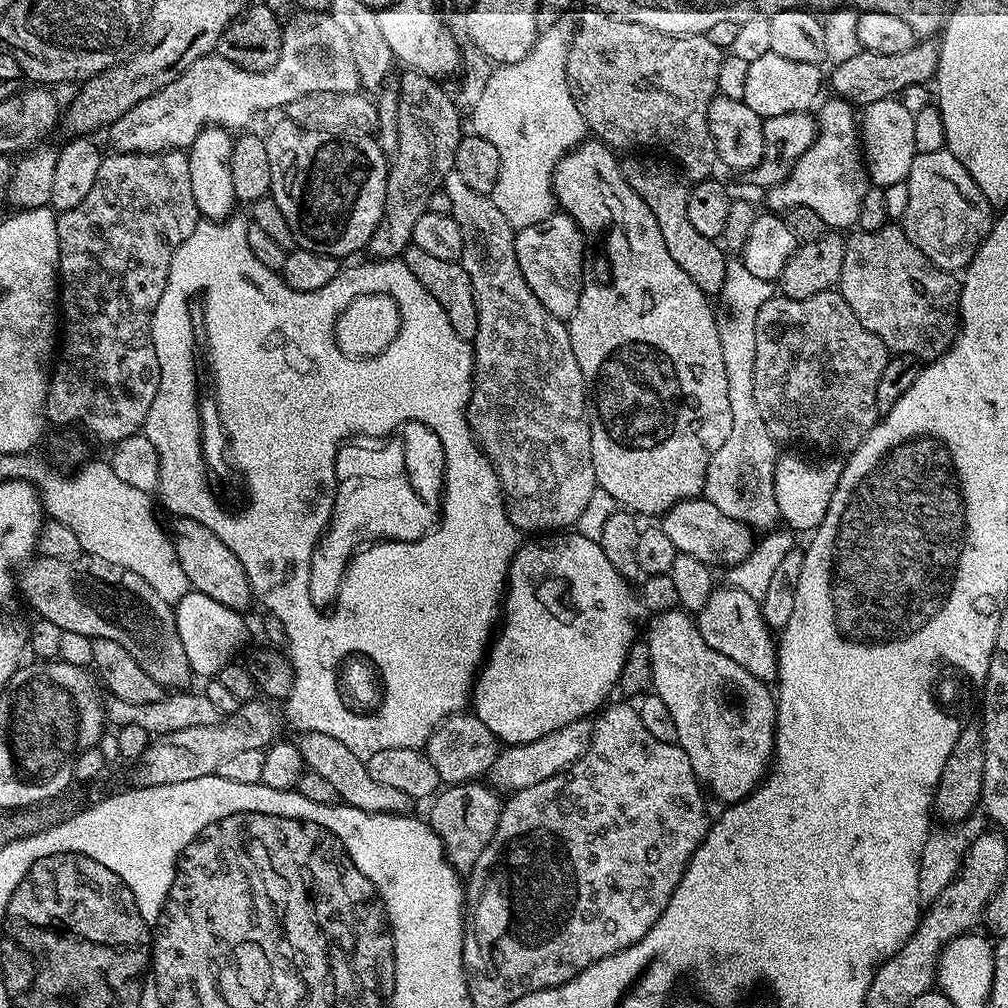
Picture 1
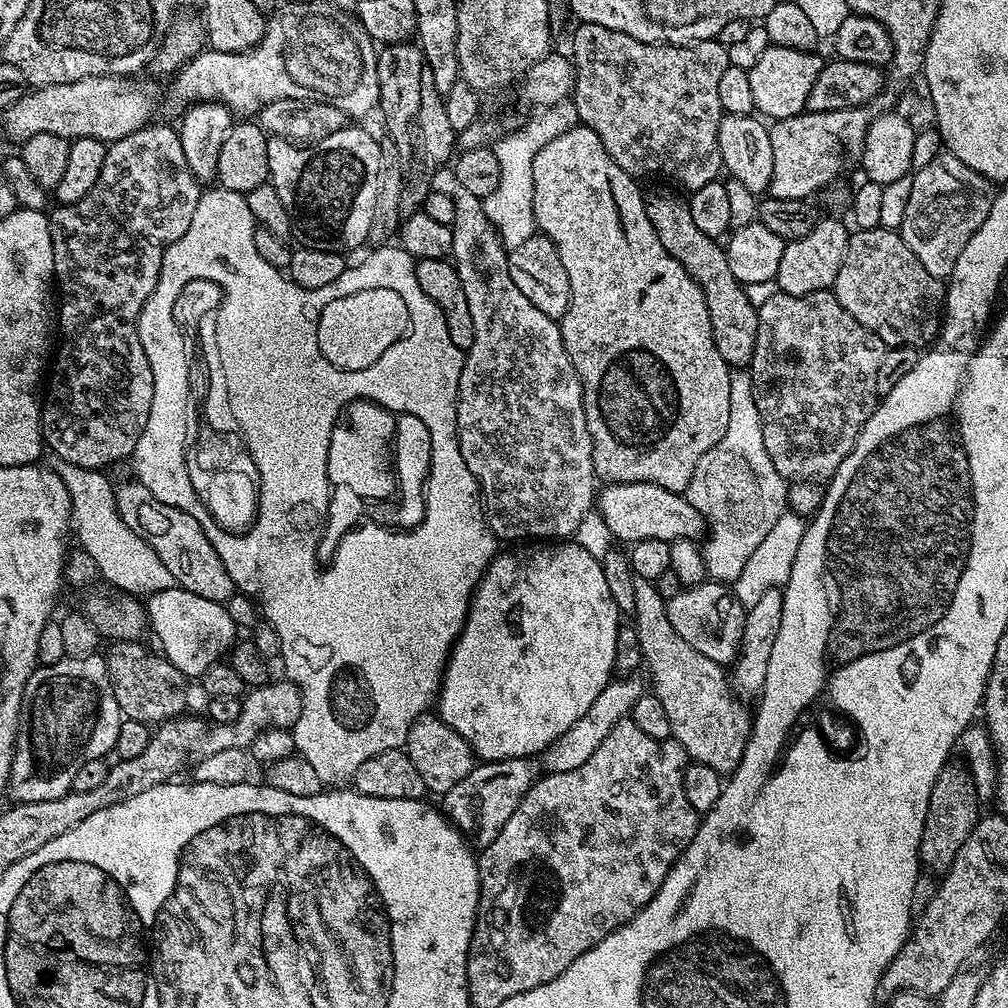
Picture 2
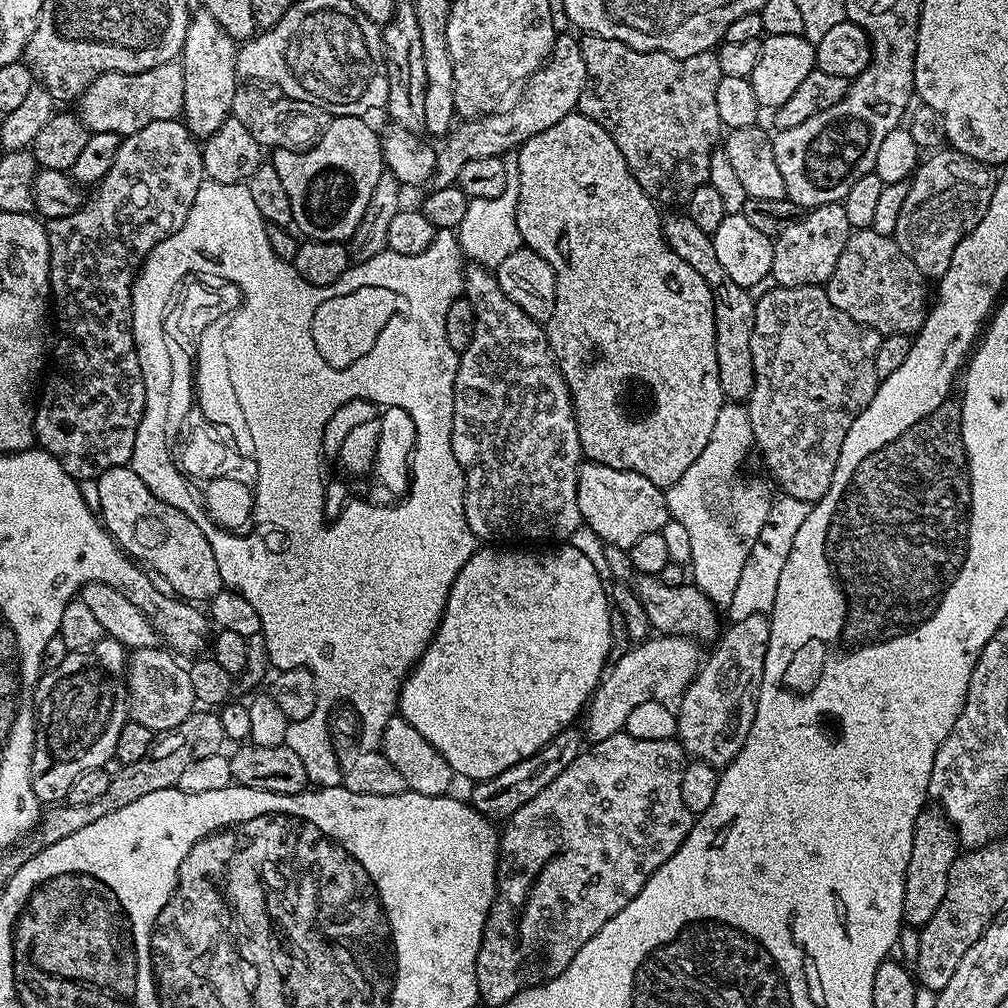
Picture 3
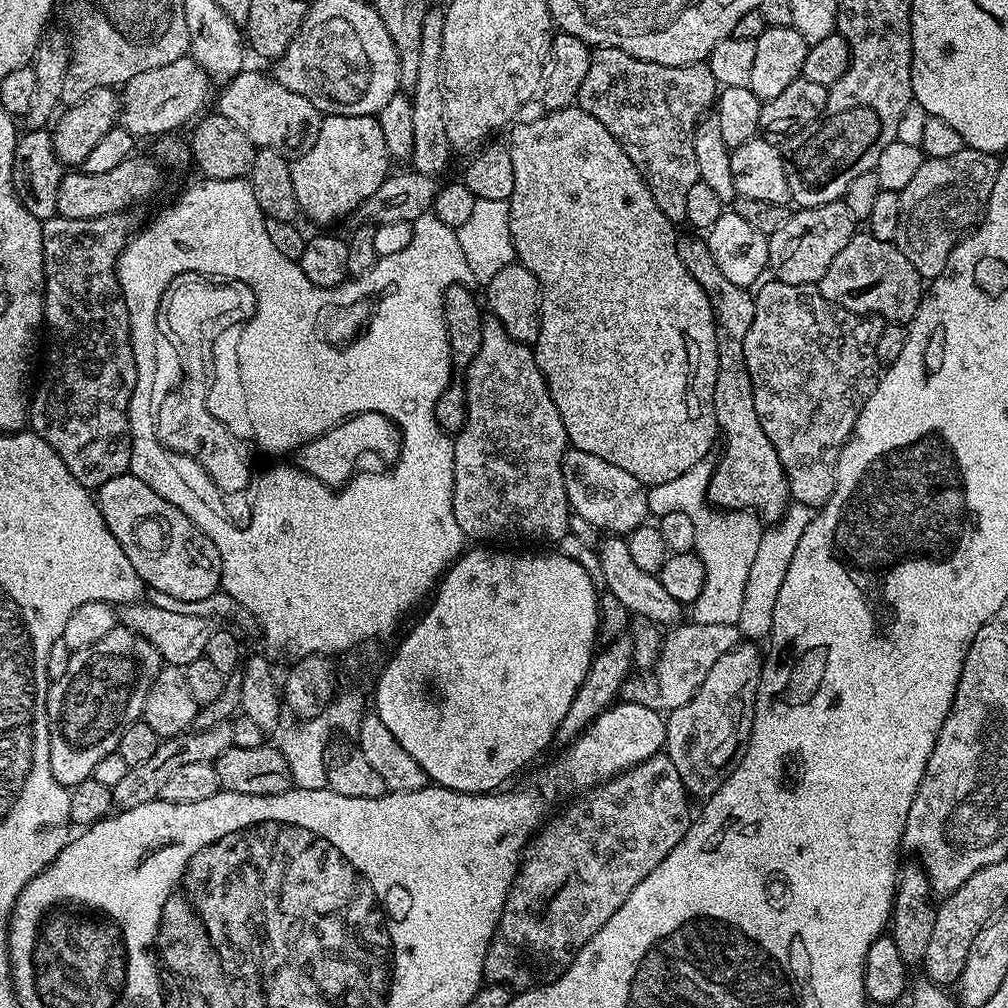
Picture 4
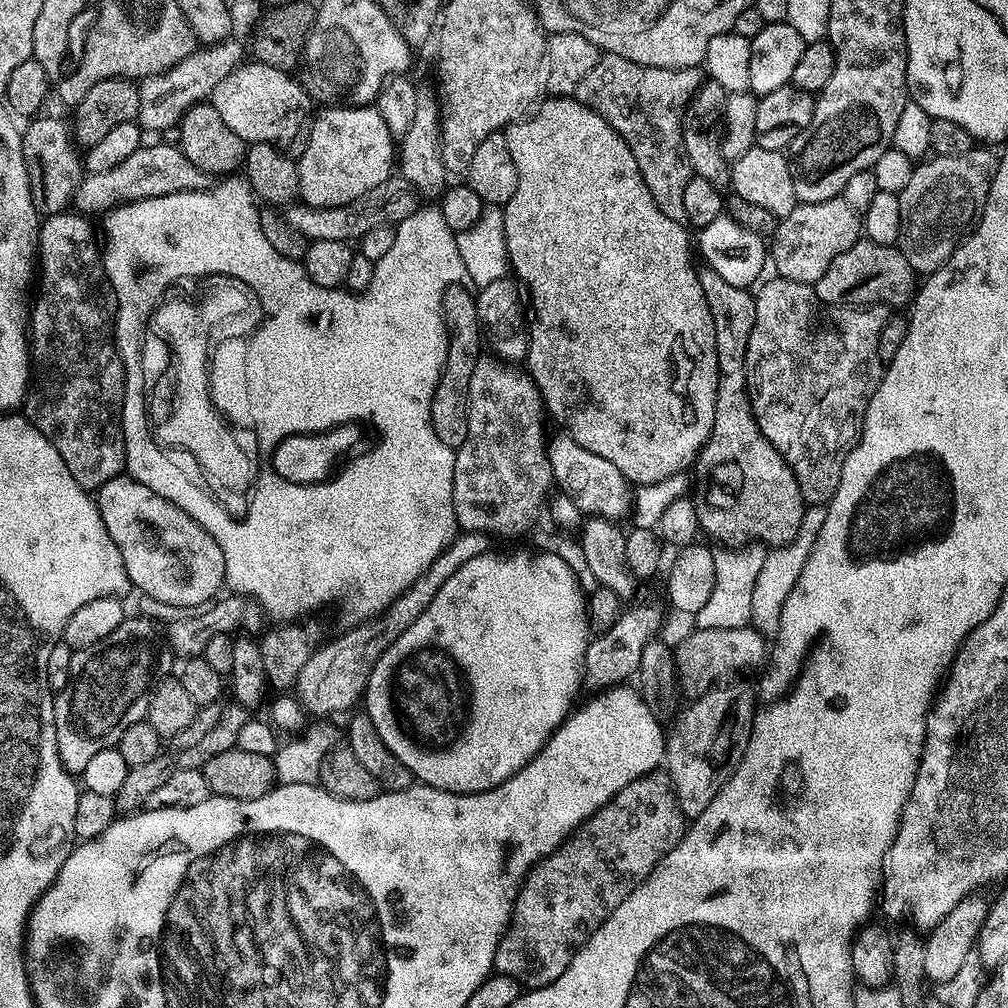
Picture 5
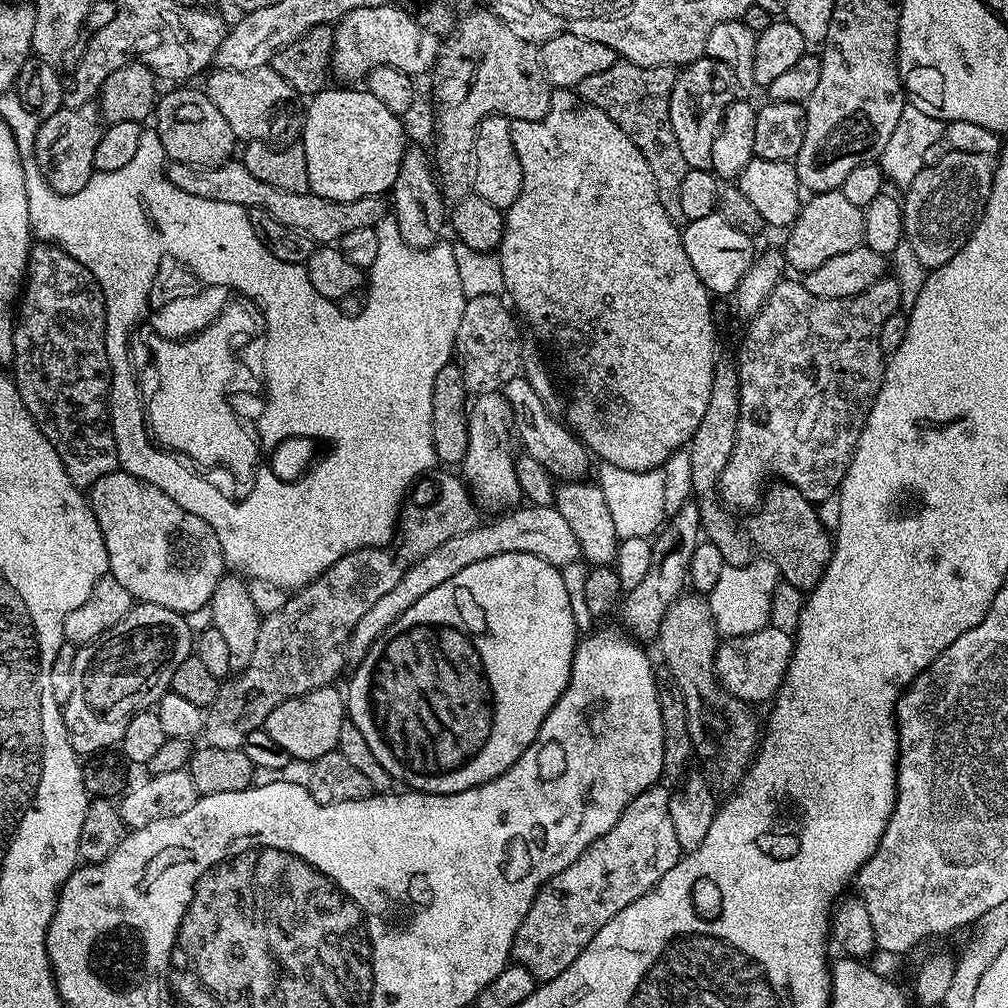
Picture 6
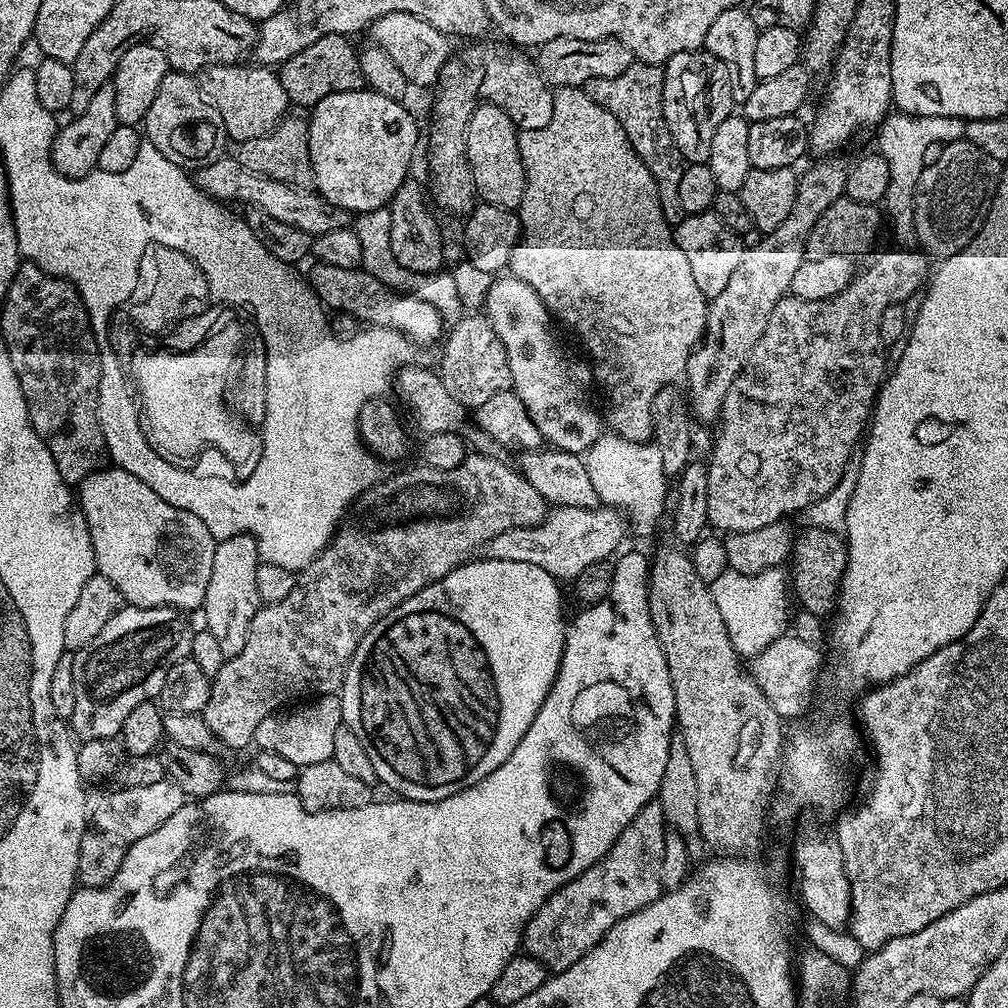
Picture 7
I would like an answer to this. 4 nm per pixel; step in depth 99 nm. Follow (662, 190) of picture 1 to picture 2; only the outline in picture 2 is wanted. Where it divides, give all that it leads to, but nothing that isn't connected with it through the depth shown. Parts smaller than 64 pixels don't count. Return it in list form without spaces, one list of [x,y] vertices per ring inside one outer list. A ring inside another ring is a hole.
[[[649,195],[646,200],[646,214],[650,218],[650,226],[654,226],[654,234],[658,234],[658,242],[666,246],[666,254],[670,254],[674,262],[681,264],[686,274],[690,274],[690,278],[694,278],[694,282],[702,290],[706,298],[706,310],[710,310],[710,326],[714,334],[714,346],[718,346],[718,354],[722,354],[724,361],[733,369],[747,369],[752,363],[754,342],[758,338],[758,308],[750,302],[745,285],[740,284],[738,278],[734,278],[721,241],[717,237],[707,236],[702,234],[702,230],[698,230],[694,218],[690,215],[687,199]]]

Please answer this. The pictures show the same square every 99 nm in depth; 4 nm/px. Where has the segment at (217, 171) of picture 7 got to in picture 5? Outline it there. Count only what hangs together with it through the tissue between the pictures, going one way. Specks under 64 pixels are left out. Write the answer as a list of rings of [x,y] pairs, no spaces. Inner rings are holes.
[[[145,143],[138,150],[134,150],[134,154],[126,158],[126,162],[114,166],[114,170],[106,170],[106,174],[85,175],[76,191],[74,204],[80,208],[110,210],[117,204],[130,200],[145,200],[183,192],[206,192],[213,184],[213,177],[198,170],[198,166],[194,166],[194,162],[190,162],[190,158],[186,158],[184,151],[175,143]],[[393,174],[386,182],[374,186],[374,190],[366,190],[362,198],[354,198],[354,202],[346,202],[342,206],[310,206],[303,202],[293,202],[283,209],[282,214],[298,234],[302,234],[310,242],[358,242],[369,230],[377,226],[395,226],[401,224],[418,207],[418,197],[403,176]]]

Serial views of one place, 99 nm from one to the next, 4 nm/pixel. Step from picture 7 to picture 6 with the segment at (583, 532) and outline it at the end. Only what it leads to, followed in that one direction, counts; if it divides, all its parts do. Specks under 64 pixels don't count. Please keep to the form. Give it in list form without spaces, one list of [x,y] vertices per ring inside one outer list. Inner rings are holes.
[[[513,507],[497,515],[500,517],[490,521],[489,524],[481,522],[476,527],[465,530],[463,534],[454,534],[454,538],[449,538],[447,542],[442,542],[442,546],[430,550],[430,554],[415,559],[412,564],[409,563],[404,569],[398,586],[394,586],[394,590],[390,590],[387,594],[382,594],[382,598],[378,598],[378,602],[374,602],[374,606],[370,606],[366,614],[362,614],[358,626],[354,626],[346,649],[347,659],[352,662],[360,661],[370,650],[373,642],[402,613],[410,610],[410,606],[414,606],[414,602],[418,602],[422,594],[434,590],[434,586],[442,586],[442,582],[454,578],[454,574],[466,570],[466,566],[474,566],[474,562],[482,562],[498,554],[514,554],[515,552],[534,554],[557,566],[574,563],[581,559],[578,538],[574,538],[574,530],[570,530],[566,518],[562,518],[562,514],[556,507],[520,507]]]

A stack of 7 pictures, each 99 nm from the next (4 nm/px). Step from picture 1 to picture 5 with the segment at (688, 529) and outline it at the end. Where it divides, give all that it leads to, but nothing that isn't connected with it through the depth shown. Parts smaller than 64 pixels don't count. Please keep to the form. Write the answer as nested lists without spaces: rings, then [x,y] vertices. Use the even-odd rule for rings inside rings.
[[[559,434],[547,441],[546,451],[552,479],[561,493],[569,496],[570,501],[580,508],[584,514],[602,516],[606,520],[616,520],[627,513],[630,508],[630,485],[628,479],[606,458],[598,458],[590,450],[582,450],[574,438]]]

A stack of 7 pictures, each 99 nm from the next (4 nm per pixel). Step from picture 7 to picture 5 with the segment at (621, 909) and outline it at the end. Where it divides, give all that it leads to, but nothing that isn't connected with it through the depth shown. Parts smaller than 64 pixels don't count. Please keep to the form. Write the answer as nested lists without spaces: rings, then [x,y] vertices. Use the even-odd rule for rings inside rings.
[[[657,770],[655,772],[649,772],[647,776],[630,782],[630,786],[626,786],[621,790],[605,808],[600,808],[591,819],[581,824],[572,833],[570,839],[565,841],[565,844],[559,851],[552,852],[551,855],[540,861],[529,872],[516,899],[516,905],[512,911],[512,921],[508,924],[508,928],[503,936],[500,937],[500,945],[494,954],[495,971],[501,976],[514,978],[528,990],[541,988],[558,978],[562,978],[562,974],[570,966],[570,962],[574,958],[576,951],[584,944],[587,944],[589,938],[594,934],[594,930],[598,930],[598,926],[602,926],[602,922],[606,922],[606,918],[610,918],[610,914],[614,910],[618,910],[618,906],[622,906],[622,902],[626,902],[626,898],[630,898],[630,894],[634,894],[634,890],[638,890],[638,886],[642,886],[642,882],[646,882],[646,878],[652,876],[652,872],[658,866],[658,862],[662,862],[662,858],[666,858],[666,854],[670,854],[670,850],[674,850],[678,846],[678,842],[684,836],[685,831],[686,818],[678,806],[676,795],[672,792],[672,781],[669,780],[667,771]]]

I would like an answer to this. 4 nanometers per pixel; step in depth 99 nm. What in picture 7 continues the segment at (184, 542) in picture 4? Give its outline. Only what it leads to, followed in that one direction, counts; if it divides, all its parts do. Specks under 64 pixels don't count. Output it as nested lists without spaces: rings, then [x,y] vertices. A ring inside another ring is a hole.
[[[105,466],[86,477],[78,486],[78,503],[90,530],[97,573],[114,582],[131,607],[185,610],[203,605],[218,542],[210,530],[206,530],[202,518],[170,506],[170,502],[158,498],[142,478],[134,478],[134,474],[115,466]]]

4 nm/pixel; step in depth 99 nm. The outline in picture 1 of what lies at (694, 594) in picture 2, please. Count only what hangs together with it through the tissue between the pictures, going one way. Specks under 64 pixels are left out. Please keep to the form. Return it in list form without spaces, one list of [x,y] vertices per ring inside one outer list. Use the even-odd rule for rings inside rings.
[[[717,587],[709,596],[709,601],[695,613],[697,630],[706,638],[708,646],[714,646],[726,658],[734,658],[738,666],[750,670],[754,678],[765,682],[776,680],[776,649],[773,629],[762,618],[760,600],[748,592],[747,587]]]

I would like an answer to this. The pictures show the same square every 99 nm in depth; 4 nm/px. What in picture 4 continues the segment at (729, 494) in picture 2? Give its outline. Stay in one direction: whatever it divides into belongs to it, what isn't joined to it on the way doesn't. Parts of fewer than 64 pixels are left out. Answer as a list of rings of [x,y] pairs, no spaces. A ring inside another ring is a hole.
[[[705,458],[690,466],[686,474],[674,478],[674,482],[651,485],[647,489],[648,510],[656,518],[670,511],[682,511],[694,522],[694,551],[706,566],[706,586],[702,586],[702,594],[698,594],[690,606],[691,619],[706,626],[737,625],[743,608],[746,580],[766,528],[761,517],[751,510],[721,510],[708,503],[708,483],[713,467],[713,461]]]

